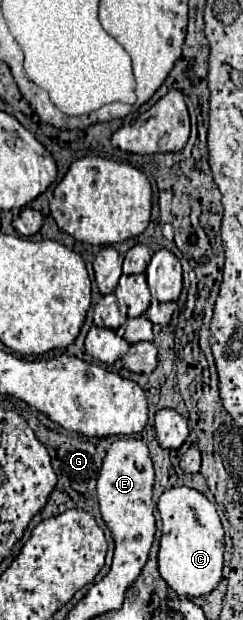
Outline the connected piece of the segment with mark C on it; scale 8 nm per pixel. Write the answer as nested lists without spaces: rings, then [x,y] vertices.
[[[177,486],[165,490],[157,502],[163,520],[159,540],[159,574],[179,596],[205,596],[213,592],[221,580],[223,570],[223,526],[217,516],[215,504],[209,502],[199,490]]]

